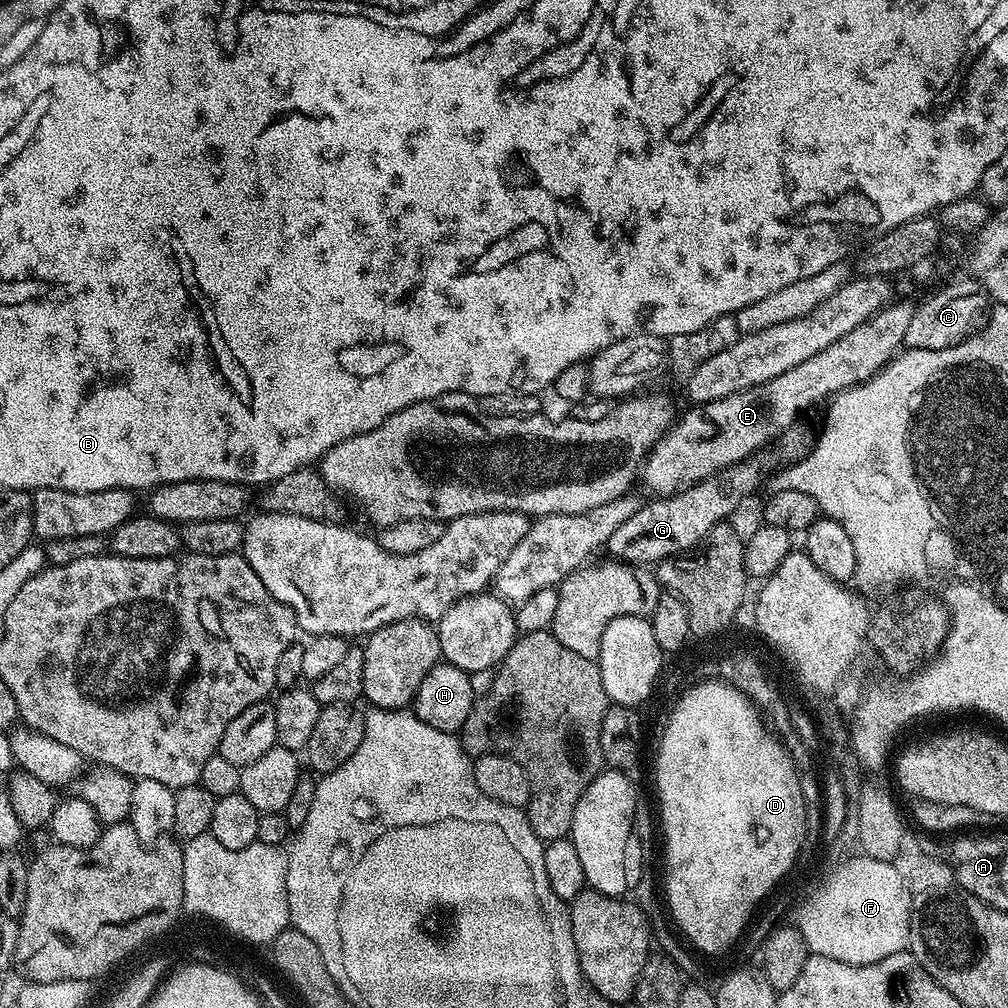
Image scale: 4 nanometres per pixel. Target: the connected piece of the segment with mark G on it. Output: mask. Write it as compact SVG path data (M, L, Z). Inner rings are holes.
M793 426L781 432L770 450L747 456L742 462L723 468L715 476L692 484L675 496L652 498L649 504L641 503L635 514L622 522L609 538L607 555L626 564L652 566L667 560L669 556L678 556L695 548L713 526L725 523L731 517L728 515L763 482L768 471L771 473L781 462L800 460L808 453L814 443L814 436L800 427Z

